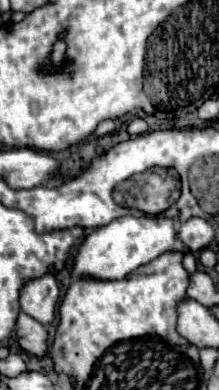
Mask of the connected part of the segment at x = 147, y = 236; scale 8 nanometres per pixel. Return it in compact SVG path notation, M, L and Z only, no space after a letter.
M122 216L112 220L110 224L96 228L82 242L76 260L74 260L74 276L90 276L98 280L120 280L128 276L132 270L152 262L160 254L172 250L178 238L176 220L164 216Z

